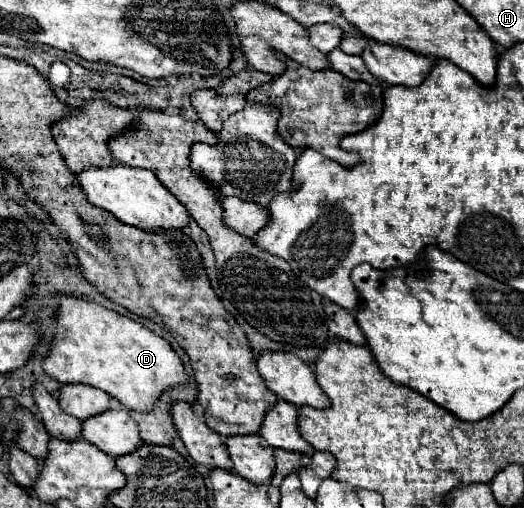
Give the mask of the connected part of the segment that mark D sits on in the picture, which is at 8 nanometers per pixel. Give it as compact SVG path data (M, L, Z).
M59 295L57 335L43 369L59 383L83 383L105 391L133 411L149 413L153 403L171 387L187 385L187 373L179 355L145 325L81 297Z

